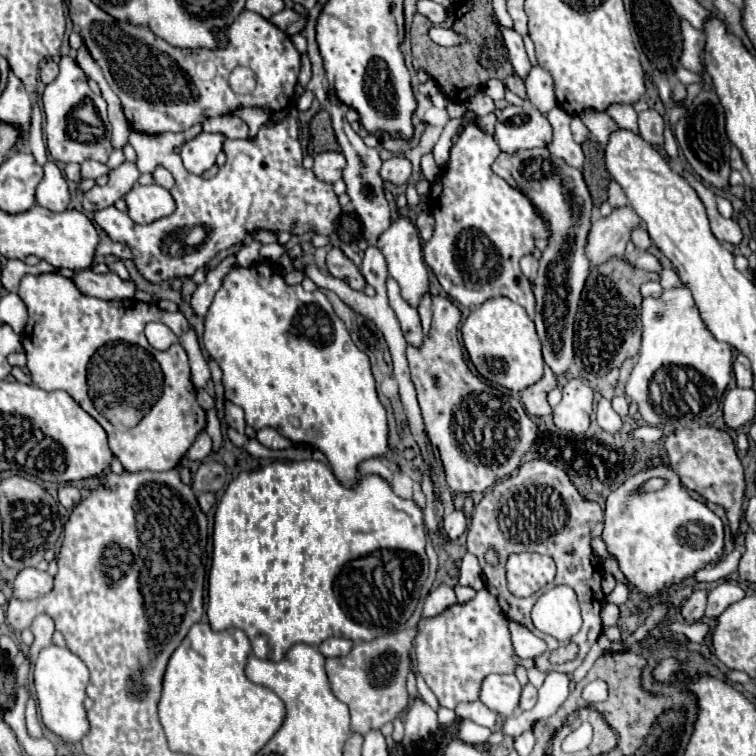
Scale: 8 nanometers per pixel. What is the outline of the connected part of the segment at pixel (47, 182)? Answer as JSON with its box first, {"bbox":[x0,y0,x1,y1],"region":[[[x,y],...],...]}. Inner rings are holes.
{"bbox":[36,162,70,212],"region":[[[46,162],[44,178],[36,190],[36,202],[52,212],[62,212],[70,204],[68,180],[54,162]]]}

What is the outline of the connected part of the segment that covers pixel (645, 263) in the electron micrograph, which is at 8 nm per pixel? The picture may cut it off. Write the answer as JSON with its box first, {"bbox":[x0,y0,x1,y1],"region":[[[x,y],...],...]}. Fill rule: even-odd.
{"bbox":[632,254,662,272],"region":[[[644,254],[644,256],[640,256],[640,258],[636,258],[636,260],[632,260],[632,264],[636,264],[638,268],[642,268],[642,270],[648,270],[648,272],[660,272],[662,270],[662,264],[660,264],[660,260],[656,258],[656,256],[652,256],[652,254]]]}

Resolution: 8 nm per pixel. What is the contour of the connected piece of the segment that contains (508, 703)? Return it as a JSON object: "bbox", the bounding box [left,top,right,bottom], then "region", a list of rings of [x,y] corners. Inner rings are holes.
{"bbox":[480,674,522,716],"region":[[[492,674],[492,676],[486,676],[482,684],[480,700],[490,710],[502,716],[512,716],[520,702],[520,690],[522,686],[514,674]]]}

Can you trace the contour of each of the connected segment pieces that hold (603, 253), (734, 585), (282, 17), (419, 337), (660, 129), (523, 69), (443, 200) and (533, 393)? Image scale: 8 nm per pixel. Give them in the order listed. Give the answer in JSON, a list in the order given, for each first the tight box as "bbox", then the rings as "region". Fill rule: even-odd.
[{"bbox":[586,206,642,264],"region":[[[632,206],[614,208],[610,216],[600,216],[598,220],[594,220],[586,248],[590,262],[602,264],[612,256],[624,256],[630,234],[640,224],[642,220],[632,210]]]},{"bbox":[706,582,746,618],"region":[[[722,582],[716,588],[710,590],[708,594],[708,604],[706,604],[706,618],[718,618],[730,604],[742,600],[746,592],[738,582]]]},{"bbox":[270,8,308,36],"region":[[[286,8],[286,10],[282,10],[282,12],[278,12],[278,14],[274,14],[270,18],[270,22],[276,24],[282,32],[288,32],[288,36],[304,32],[306,20],[308,20],[308,14],[300,14],[296,10],[292,10],[292,8]]]},{"bbox":[388,278,424,348],"region":[[[388,278],[388,298],[390,298],[390,308],[396,312],[400,326],[402,326],[402,334],[406,338],[406,342],[410,346],[420,348],[424,344],[424,334],[422,334],[422,326],[420,326],[420,316],[418,310],[412,308],[402,296],[400,296],[400,286],[396,284],[396,280]]]},{"bbox":[638,110,664,148],"region":[[[646,110],[638,114],[638,126],[640,126],[640,136],[652,144],[662,148],[664,146],[664,120],[656,110]]]},{"bbox":[502,28,530,80],"region":[[[502,28],[502,36],[504,36],[504,42],[506,42],[506,48],[510,52],[510,62],[514,66],[514,72],[526,80],[526,76],[530,74],[530,62],[528,62],[528,56],[526,56],[526,50],[524,50],[524,42],[522,42],[522,36],[516,32],[516,30],[508,30],[508,28]]]},{"bbox":[422,122,548,316],"region":[[[468,122],[450,148],[450,160],[442,176],[430,188],[430,214],[434,216],[434,236],[422,244],[424,262],[436,274],[442,290],[466,308],[476,308],[484,300],[506,296],[534,316],[534,294],[520,272],[520,258],[532,254],[536,238],[548,238],[546,224],[534,204],[506,180],[492,172],[492,162],[500,148],[492,134]]]},{"bbox":[520,366,556,416],"region":[[[548,366],[544,368],[544,376],[540,382],[528,386],[522,394],[520,394],[520,400],[526,408],[526,412],[530,416],[548,416],[552,414],[552,408],[546,400],[546,394],[556,386],[556,376],[552,376],[552,372],[548,372]]]}]

